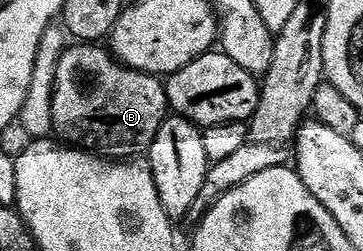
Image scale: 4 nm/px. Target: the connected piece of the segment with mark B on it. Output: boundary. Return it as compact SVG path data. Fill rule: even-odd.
M72 43L58 59L54 75L55 136L61 142L105 159L136 159L147 154L158 127L170 115L165 82L121 65L96 43Z

